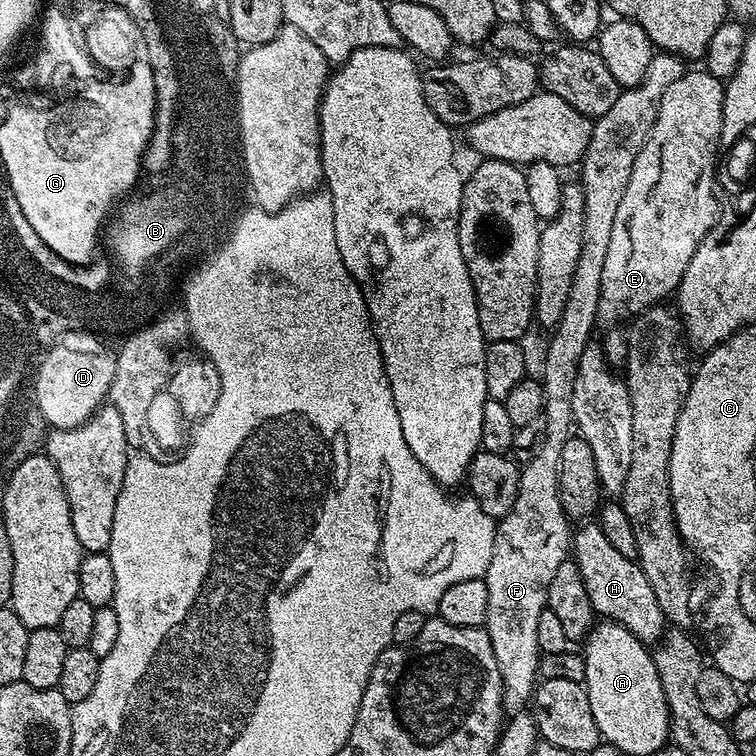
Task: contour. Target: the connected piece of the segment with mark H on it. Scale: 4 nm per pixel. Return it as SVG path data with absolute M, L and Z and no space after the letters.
M592 522L581 523L577 532L575 529L570 540L570 552L582 574L582 582L586 582L586 594L590 594L592 608L599 617L626 626L644 644L659 643L668 623L646 574L636 560L625 558L614 549L599 525L588 523Z

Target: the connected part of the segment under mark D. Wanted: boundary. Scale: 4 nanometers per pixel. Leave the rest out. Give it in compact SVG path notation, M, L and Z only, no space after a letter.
M65 335L62 340L43 353L41 360L44 361L36 368L39 383L39 387L35 390L37 406L41 408L46 424L53 429L82 426L108 400L108 391L114 382L114 370L116 369L116 358L109 345L90 340L88 336L70 338Z

